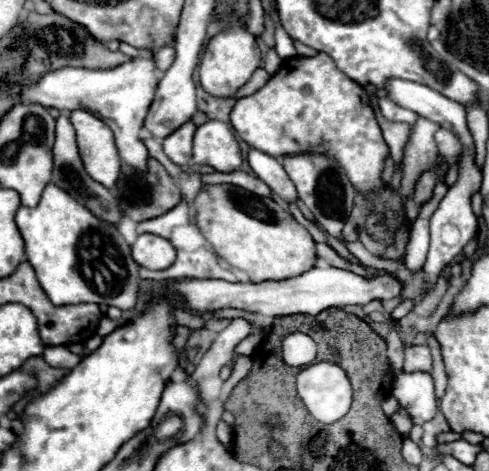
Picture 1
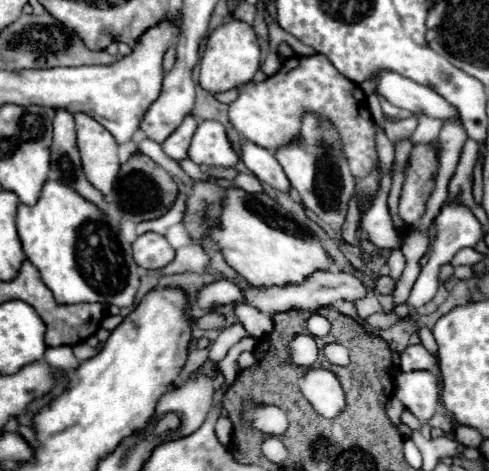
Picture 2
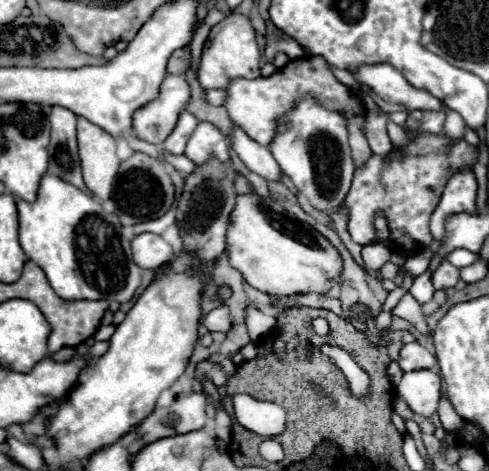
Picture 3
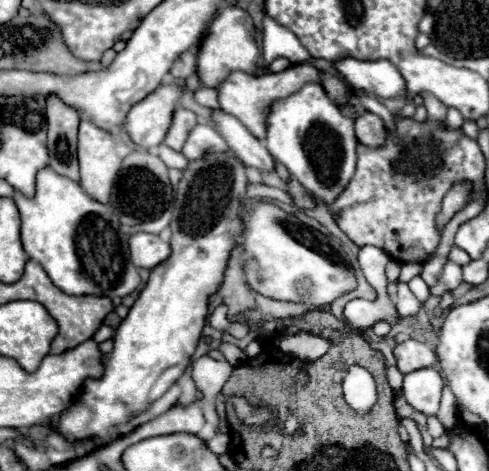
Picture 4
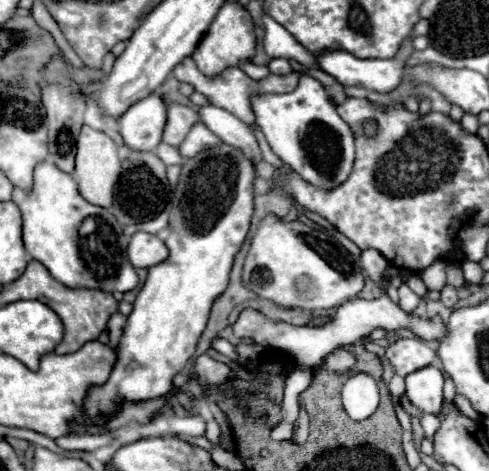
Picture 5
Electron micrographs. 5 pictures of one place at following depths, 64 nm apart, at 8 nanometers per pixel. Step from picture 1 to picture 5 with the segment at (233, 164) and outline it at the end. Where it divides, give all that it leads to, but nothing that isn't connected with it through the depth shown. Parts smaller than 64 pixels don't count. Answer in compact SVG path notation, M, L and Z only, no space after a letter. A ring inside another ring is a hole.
M198 122L198 124L192 126L192 130L188 132L186 140L182 142L180 154L184 158L194 158L202 150L206 150L206 148L218 148L220 144L222 144L222 140L212 130L208 130L208 126L202 124L202 122Z

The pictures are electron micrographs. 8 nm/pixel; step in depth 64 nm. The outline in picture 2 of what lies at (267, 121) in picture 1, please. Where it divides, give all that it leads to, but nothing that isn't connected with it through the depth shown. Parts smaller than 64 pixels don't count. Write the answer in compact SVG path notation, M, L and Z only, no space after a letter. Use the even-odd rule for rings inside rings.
M324 54L286 58L274 76L260 84L238 86L238 90L238 100L230 104L230 122L244 140L266 150L278 150L300 136L304 114L318 114L340 134L342 150L354 178L364 178L378 166L376 124L368 110L366 96L360 92L360 86L342 76ZM358 92L360 100L356 98Z

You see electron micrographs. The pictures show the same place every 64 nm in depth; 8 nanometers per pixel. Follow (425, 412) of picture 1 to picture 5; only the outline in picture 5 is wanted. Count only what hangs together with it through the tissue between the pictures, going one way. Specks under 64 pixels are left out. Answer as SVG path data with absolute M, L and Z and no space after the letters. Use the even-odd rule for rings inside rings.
M426 366L406 376L408 400L426 414L440 414L442 410L444 376L438 368Z

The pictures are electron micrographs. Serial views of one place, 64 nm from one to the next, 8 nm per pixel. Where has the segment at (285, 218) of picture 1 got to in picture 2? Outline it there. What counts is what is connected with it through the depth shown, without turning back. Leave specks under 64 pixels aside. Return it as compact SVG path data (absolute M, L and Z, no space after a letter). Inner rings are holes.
M226 188L220 222L210 228L208 236L220 248L224 260L252 286L300 284L304 276L328 268L328 252L312 230L290 218L274 198L266 194L248 194L240 188Z

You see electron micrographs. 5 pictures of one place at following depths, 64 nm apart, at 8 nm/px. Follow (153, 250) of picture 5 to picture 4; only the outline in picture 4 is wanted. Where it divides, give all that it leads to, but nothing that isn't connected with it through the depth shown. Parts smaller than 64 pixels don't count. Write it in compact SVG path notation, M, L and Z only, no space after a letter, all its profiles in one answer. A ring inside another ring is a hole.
M138 232L130 238L130 254L132 254L132 262L140 268L154 268L160 262L164 262L170 256L170 244L164 242L160 236L156 234L148 234L148 232Z

